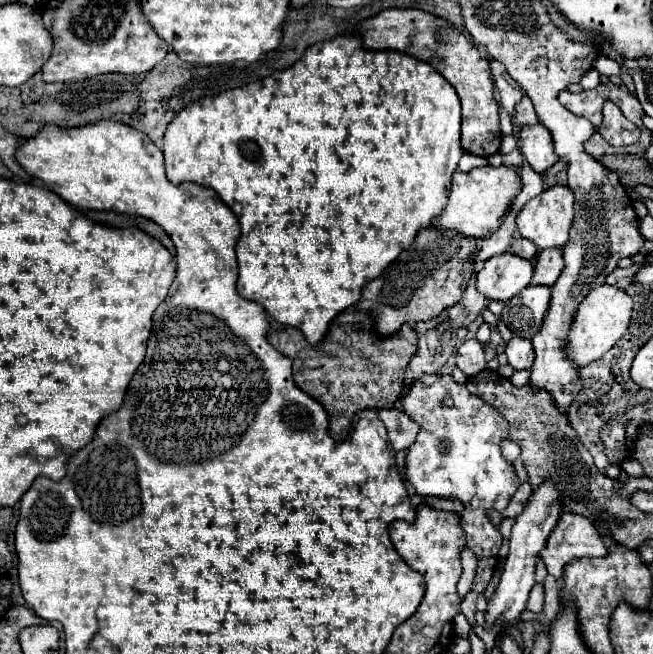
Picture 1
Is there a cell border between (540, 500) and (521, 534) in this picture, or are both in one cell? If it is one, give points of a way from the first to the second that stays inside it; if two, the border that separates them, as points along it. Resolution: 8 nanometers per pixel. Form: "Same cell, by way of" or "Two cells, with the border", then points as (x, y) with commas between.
Same cell, by way of (530, 515)

